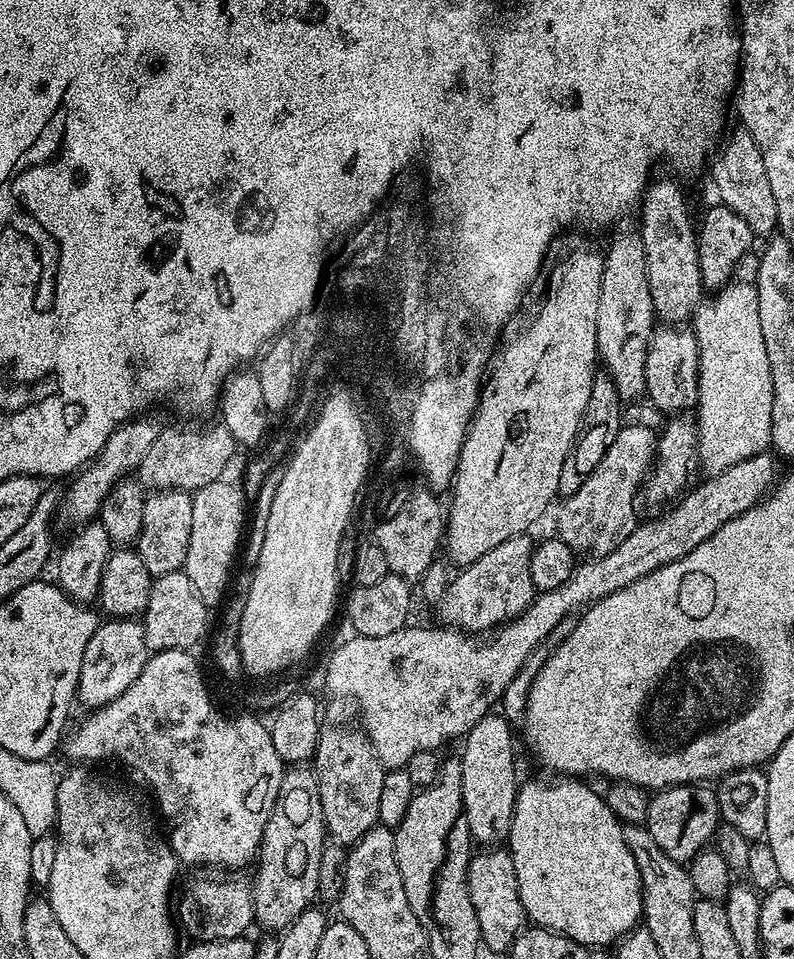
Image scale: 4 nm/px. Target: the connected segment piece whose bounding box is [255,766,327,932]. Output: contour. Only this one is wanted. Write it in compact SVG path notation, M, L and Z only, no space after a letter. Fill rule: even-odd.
M306 766L287 769L282 786L279 788L278 798L275 800L274 810L267 820L262 843L266 846L266 850L278 850L278 866L280 864L286 866L284 856L296 858L296 882L290 882L290 886L287 887L282 883L282 887L279 887L282 896L277 896L278 903L272 910L265 910L263 914L255 917L259 925L277 932L283 931L307 910L304 904L312 906L315 903L319 888L320 856L326 837L327 828L325 816L322 814L321 794L318 792L315 771ZM304 860L306 866L302 866Z

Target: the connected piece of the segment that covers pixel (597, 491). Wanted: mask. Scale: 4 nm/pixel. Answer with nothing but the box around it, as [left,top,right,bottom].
[556,423,658,558]

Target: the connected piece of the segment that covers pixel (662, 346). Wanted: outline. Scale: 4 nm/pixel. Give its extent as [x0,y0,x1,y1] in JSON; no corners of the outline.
[644,326,700,414]

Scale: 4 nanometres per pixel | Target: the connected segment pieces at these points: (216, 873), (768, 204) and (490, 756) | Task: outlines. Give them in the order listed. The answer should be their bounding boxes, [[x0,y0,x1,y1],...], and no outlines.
[[178,870,256,940],[712,126,778,238],[458,714,518,846]]

